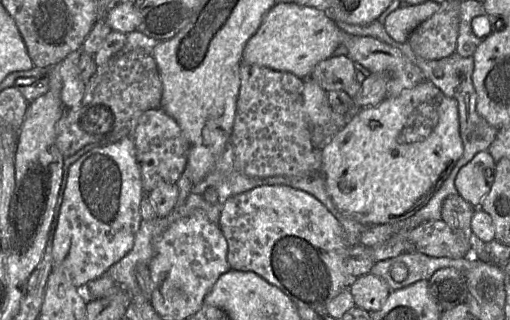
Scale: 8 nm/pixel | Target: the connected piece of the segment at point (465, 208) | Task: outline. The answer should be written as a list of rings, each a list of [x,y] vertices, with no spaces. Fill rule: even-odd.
[[[460,194],[450,195],[446,198],[442,206],[442,219],[459,238],[468,252],[471,249],[472,227],[471,221],[475,208]]]

